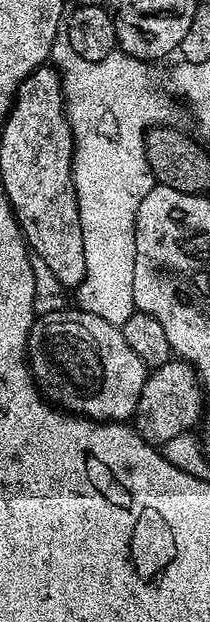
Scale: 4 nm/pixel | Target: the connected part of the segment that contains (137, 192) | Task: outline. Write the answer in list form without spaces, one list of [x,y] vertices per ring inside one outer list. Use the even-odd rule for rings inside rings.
[[[61,34],[56,38],[50,60],[60,74],[60,85],[64,91],[64,115],[68,117],[68,125],[72,131],[72,181],[76,191],[78,214],[82,222],[82,242],[86,250],[86,274],[78,289],[78,295],[80,295],[78,307],[83,312],[98,314],[98,318],[119,326],[126,322],[126,318],[130,318],[130,314],[134,314],[138,310],[134,302],[134,230],[136,229],[138,206],[142,202],[142,198],[146,198],[146,194],[150,194],[154,183],[152,167],[148,164],[146,133],[153,126],[159,125],[163,121],[160,119],[164,116],[164,96],[160,93],[159,86],[152,81],[152,72],[148,69],[151,67],[145,61],[135,60],[133,56],[128,56],[125,52],[119,50],[110,53],[106,58],[102,58],[102,62],[86,62],[86,58],[78,55],[68,44],[67,35]]]

